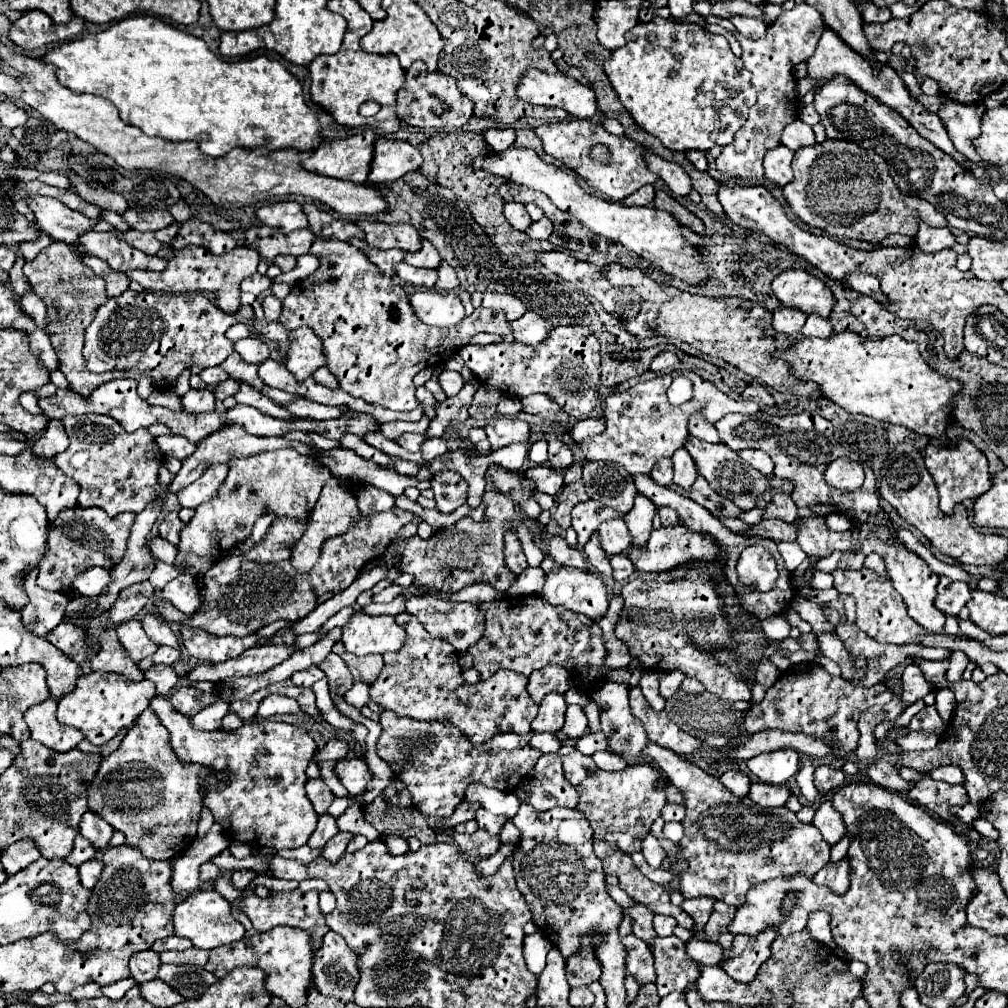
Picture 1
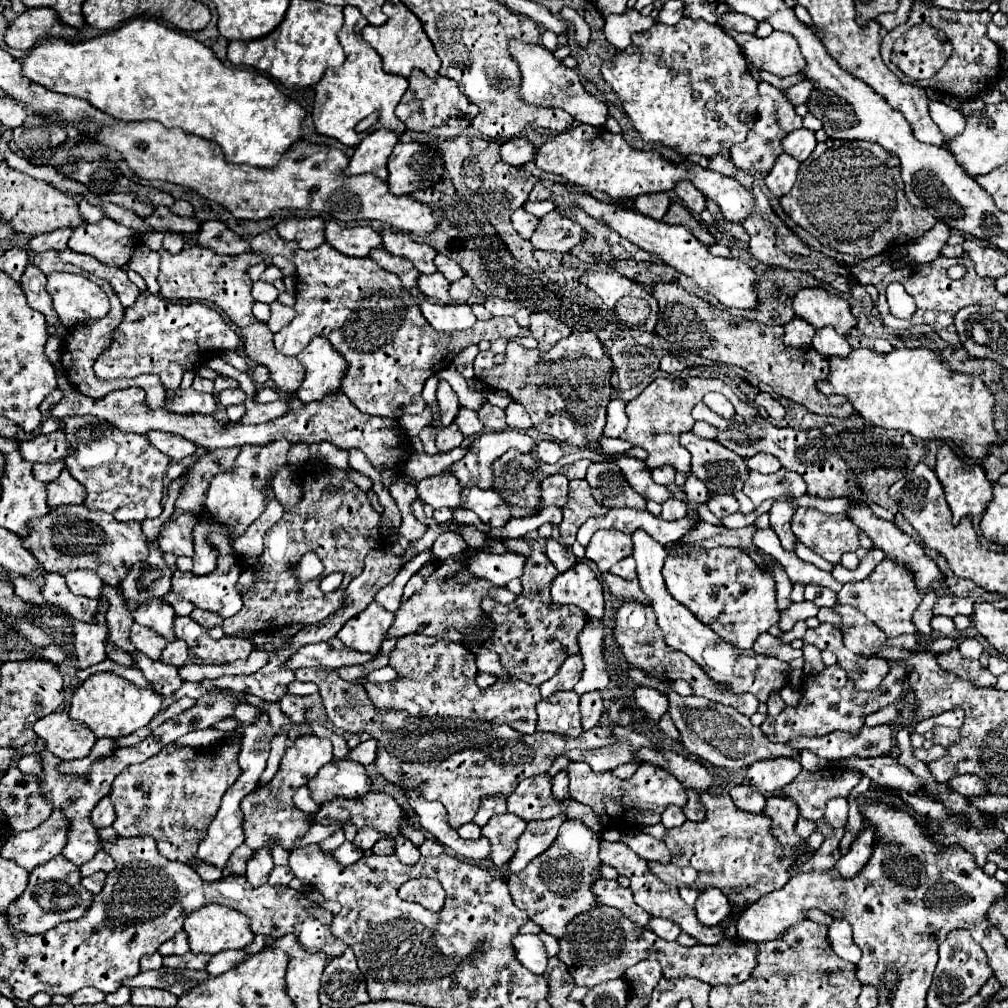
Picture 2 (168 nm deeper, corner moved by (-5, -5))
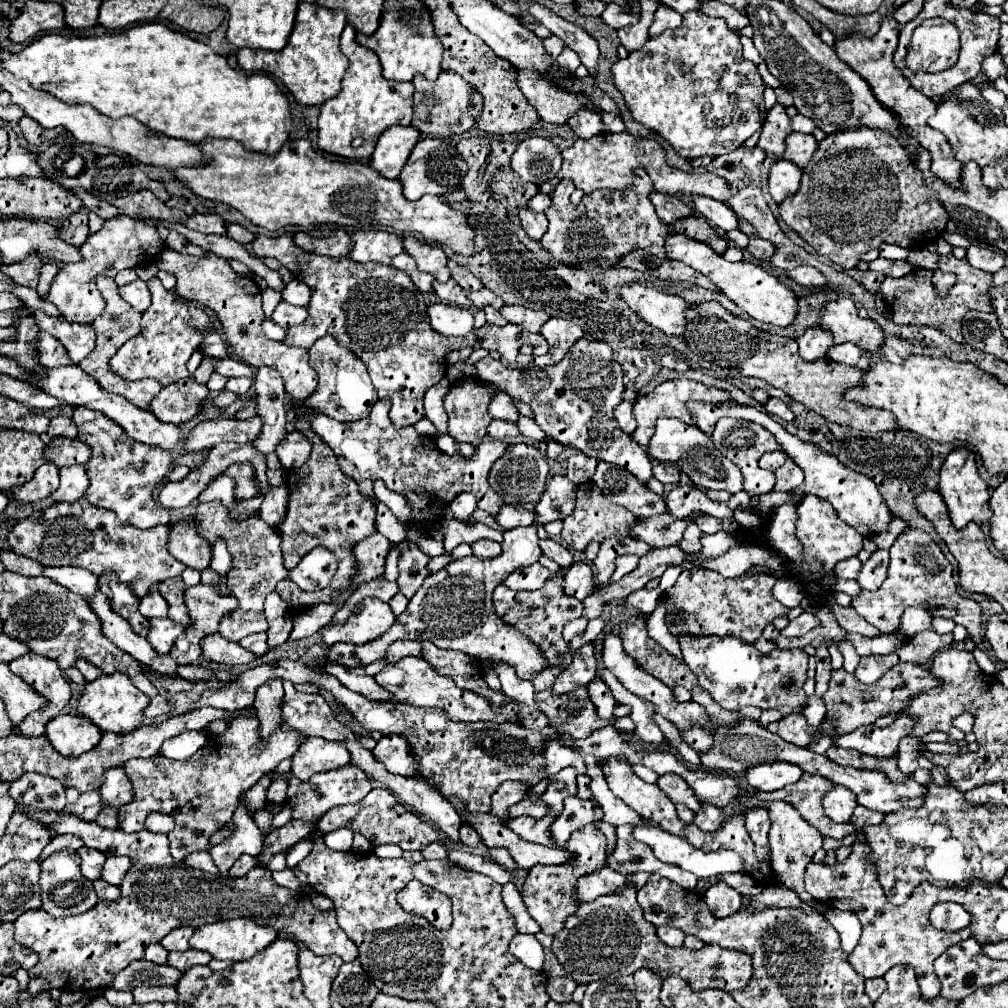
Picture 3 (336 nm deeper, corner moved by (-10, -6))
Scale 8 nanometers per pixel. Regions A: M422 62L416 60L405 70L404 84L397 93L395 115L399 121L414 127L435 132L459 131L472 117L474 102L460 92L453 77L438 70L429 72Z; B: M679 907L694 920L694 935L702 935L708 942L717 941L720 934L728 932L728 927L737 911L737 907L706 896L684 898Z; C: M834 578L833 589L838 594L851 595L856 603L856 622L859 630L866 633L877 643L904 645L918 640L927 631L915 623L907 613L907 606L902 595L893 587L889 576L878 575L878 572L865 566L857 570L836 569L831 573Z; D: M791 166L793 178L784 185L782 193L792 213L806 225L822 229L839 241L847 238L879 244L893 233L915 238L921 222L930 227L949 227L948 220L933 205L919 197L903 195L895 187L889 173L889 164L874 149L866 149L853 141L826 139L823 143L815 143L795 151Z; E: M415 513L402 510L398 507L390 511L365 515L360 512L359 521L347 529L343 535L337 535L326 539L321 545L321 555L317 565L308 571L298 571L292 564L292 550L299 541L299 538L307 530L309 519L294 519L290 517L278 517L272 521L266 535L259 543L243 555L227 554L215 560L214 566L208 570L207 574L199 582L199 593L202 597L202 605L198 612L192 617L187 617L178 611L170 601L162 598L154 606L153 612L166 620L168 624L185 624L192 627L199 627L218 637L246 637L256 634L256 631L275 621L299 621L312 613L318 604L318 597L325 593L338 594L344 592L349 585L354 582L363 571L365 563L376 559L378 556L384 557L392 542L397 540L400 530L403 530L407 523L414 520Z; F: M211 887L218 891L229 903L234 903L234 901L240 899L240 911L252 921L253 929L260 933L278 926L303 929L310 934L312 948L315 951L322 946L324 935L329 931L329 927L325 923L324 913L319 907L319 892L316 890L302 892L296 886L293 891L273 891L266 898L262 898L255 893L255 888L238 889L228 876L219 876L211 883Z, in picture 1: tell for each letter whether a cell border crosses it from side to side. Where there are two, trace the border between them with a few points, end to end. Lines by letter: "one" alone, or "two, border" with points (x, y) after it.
A: one
B: two, border (717, 900), (712, 907), (709, 919), (702, 929), (702, 934)
C: one
D: one
E: one
F: one

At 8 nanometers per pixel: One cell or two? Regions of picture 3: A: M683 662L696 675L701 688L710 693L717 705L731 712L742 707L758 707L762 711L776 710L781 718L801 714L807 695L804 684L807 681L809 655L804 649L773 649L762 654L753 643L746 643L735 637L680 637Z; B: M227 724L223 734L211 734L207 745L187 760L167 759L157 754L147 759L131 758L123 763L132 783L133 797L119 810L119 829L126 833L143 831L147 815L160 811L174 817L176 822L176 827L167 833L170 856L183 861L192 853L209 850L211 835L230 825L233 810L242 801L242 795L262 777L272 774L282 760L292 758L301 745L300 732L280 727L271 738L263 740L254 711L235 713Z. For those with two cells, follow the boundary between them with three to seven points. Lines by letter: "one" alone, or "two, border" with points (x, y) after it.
A: one
B: one

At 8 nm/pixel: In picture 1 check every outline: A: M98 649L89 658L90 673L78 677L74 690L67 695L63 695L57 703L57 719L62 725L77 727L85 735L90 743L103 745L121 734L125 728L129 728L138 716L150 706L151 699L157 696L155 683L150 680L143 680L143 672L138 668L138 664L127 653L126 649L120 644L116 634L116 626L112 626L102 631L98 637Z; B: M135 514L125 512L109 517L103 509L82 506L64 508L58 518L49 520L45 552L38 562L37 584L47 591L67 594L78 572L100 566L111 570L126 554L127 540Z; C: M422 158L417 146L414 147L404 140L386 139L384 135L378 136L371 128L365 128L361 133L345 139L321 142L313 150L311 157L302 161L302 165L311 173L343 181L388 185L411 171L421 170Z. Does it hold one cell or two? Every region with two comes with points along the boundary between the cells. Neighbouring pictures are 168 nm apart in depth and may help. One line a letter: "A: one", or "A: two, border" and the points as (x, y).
A: two, border (91, 671), (118, 672), (133, 680), (142, 680)
B: one
C: two, border (378, 136), (374, 142), (373, 157), (367, 175), (368, 181)

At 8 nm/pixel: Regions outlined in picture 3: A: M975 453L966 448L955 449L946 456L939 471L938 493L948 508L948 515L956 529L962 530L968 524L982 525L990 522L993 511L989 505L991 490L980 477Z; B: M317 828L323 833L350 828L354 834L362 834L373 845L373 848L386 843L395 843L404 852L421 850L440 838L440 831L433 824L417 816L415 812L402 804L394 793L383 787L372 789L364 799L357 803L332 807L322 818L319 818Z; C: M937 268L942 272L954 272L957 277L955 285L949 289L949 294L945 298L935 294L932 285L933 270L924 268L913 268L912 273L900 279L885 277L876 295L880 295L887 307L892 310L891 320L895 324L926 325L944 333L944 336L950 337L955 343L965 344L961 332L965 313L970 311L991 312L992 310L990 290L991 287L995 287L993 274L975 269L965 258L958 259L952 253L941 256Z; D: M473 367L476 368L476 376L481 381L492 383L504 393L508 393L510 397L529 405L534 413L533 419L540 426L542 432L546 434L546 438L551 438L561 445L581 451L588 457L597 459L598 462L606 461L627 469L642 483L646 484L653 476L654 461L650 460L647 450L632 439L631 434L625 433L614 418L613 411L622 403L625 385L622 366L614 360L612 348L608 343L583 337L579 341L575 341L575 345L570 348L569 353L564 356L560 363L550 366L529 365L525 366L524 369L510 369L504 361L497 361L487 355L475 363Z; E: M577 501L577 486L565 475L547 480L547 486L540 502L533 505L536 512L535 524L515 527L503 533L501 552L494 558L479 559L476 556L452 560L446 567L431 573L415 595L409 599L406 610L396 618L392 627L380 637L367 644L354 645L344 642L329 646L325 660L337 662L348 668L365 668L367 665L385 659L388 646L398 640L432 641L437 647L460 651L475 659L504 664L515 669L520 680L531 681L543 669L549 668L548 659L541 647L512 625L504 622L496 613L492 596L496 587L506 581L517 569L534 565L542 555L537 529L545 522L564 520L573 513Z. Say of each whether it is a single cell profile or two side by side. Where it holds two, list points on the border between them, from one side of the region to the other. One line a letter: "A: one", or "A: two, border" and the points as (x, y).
A: one
B: one
C: one
D: one
E: one

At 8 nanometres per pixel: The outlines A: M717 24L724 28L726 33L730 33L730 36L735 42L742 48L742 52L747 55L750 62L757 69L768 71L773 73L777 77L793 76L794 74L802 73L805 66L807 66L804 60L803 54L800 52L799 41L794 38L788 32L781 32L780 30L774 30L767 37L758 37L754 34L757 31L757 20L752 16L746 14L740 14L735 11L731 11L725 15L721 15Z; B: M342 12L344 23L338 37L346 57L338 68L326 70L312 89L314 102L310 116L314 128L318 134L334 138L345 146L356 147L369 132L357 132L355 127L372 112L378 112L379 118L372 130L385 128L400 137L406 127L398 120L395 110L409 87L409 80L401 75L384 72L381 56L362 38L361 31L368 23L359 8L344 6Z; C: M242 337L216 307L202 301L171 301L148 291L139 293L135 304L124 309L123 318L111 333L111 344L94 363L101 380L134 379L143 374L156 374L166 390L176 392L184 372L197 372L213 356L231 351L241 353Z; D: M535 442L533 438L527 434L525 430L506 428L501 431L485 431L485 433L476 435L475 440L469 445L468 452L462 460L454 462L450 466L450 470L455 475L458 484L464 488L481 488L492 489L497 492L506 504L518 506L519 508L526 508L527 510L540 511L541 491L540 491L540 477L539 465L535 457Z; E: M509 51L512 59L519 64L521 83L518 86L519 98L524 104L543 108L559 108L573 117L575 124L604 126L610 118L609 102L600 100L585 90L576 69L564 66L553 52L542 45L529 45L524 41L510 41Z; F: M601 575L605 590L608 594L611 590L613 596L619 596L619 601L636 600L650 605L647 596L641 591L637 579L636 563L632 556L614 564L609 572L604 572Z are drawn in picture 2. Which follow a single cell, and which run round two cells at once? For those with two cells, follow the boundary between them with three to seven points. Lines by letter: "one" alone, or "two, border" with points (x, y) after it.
A: two, border (724, 29), (729, 28), (753, 34)
B: one
C: one
D: two, border (532, 453), (523, 453), (514, 448), (505, 451), (492, 464), (492, 488)
E: one
F: two, border (609, 573), (625, 579), (636, 579)

